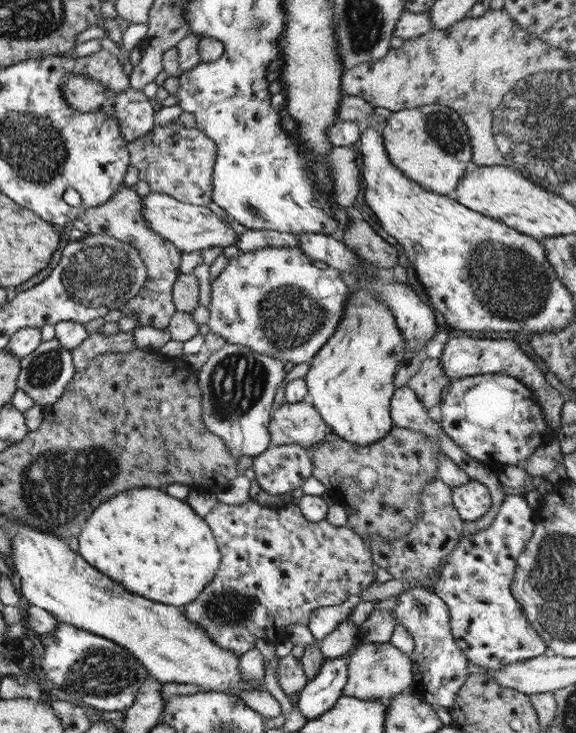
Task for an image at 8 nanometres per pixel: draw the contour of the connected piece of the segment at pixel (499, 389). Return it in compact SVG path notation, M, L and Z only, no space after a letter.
M501 372L451 380L441 391L437 413L446 436L478 463L517 465L550 439L545 416L531 390Z

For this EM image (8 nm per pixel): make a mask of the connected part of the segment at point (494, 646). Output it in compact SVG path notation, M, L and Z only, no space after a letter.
M521 494L505 496L501 506L497 508L497 514L487 527L458 538L458 543L448 554L447 563L441 567L439 578L432 587L432 592L446 604L453 642L457 644L468 663L479 669L494 670L508 663L533 659L543 655L547 647L524 618L522 608L510 591L517 557L532 535L533 525L532 511L524 496Z

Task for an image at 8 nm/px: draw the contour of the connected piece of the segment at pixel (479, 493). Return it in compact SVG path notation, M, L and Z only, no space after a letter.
M469 480L467 483L451 489L453 508L464 524L481 518L491 507L491 498L487 487L480 482Z

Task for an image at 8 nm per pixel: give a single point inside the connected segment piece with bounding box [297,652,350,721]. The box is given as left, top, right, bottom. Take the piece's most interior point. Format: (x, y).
(318, 695)

